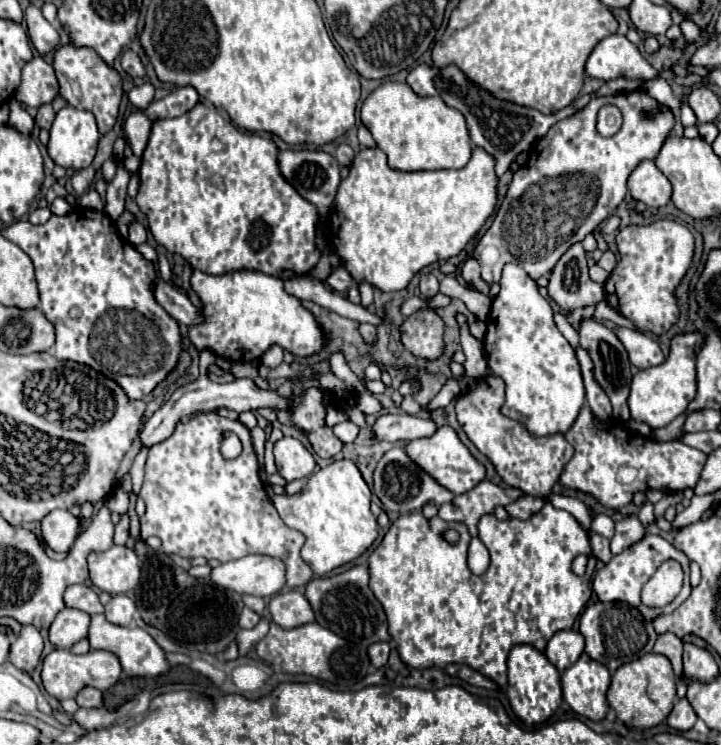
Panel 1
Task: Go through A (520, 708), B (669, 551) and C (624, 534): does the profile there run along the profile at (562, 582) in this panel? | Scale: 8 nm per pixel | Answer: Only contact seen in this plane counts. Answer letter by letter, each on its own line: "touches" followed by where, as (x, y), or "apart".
A: touches (508, 654)
B: touches (591, 581)
C: apart

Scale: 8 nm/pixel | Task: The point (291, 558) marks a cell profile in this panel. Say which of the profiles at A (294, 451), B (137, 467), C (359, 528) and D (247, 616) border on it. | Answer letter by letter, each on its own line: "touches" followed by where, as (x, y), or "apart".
A: apart
B: touches (144, 472)
C: touches (291, 528)
D: apart

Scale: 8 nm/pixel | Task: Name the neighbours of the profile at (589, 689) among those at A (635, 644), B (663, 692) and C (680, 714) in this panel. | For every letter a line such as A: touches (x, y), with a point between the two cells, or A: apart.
A: touches (597, 662)
B: touches (606, 693)
C: apart

